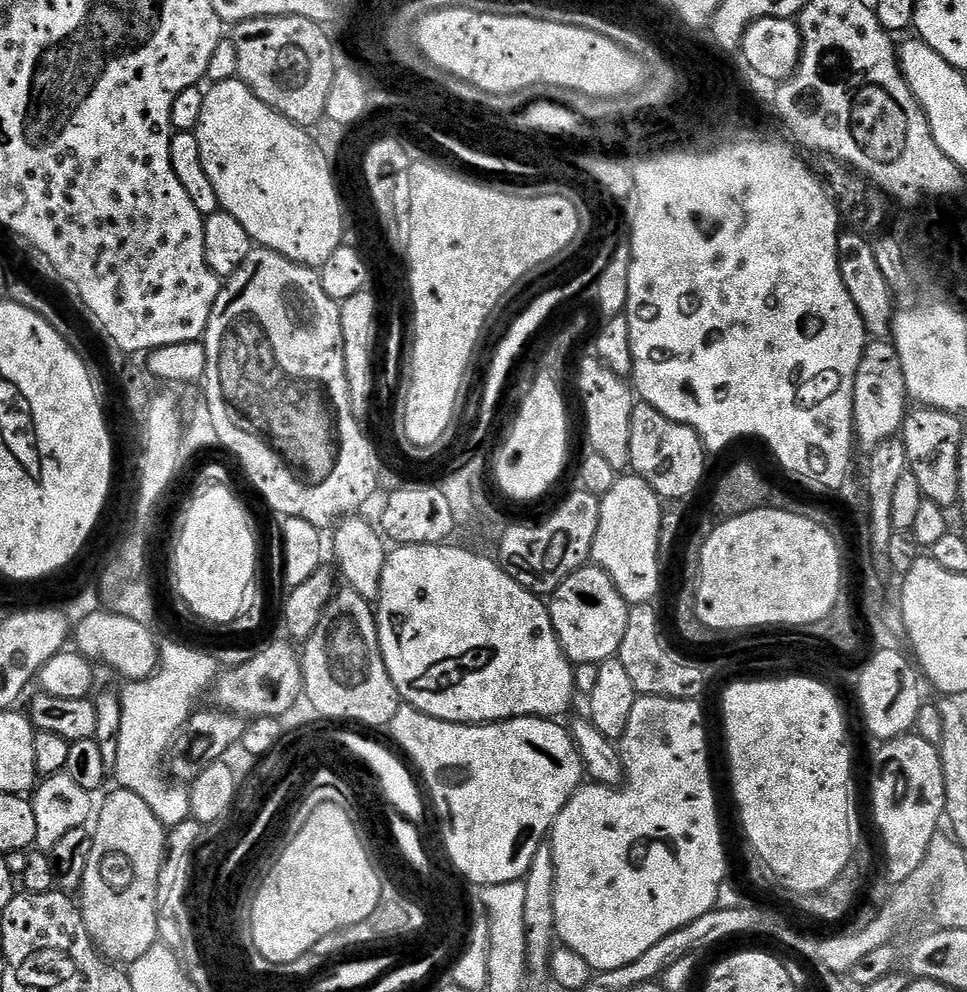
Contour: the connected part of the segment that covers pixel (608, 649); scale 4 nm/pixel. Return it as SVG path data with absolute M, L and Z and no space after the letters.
M585 566L577 572L572 572L556 587L556 591L551 593L548 613L552 619L558 642L573 665L601 664L602 661L608 660L611 656L619 653L622 638L626 638L629 607L622 598L622 594L614 586L610 574L606 574L595 566Z

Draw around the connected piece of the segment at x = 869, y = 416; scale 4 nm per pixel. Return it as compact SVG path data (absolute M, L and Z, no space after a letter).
M873 339L864 345L864 353L858 362L853 394L853 422L855 439L865 444L865 449L886 442L886 438L897 435L904 427L904 417L910 411L906 390L906 378L902 378L902 362L896 347L887 339Z

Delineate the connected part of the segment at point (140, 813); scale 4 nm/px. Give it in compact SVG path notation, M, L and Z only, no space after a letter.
M117 787L94 816L90 862L78 893L78 907L93 944L109 961L129 966L158 942L161 913L156 905L165 855L164 824L130 790Z

